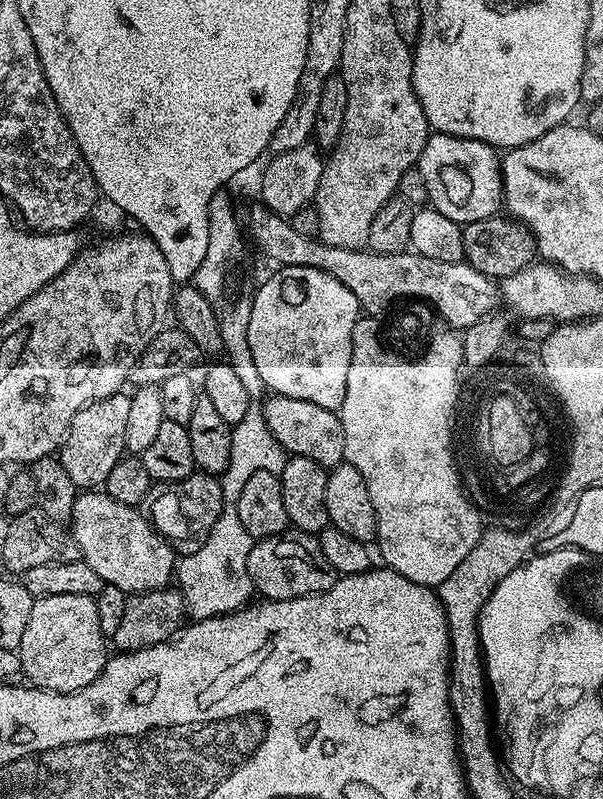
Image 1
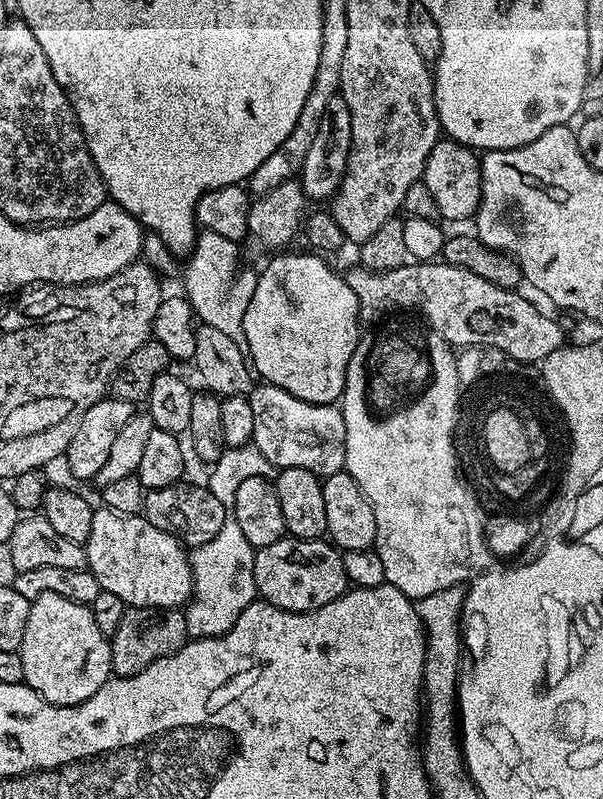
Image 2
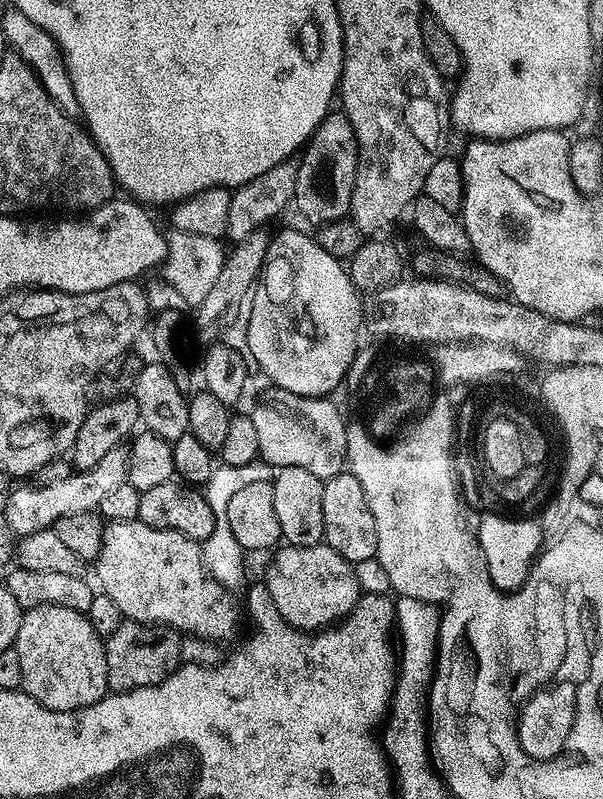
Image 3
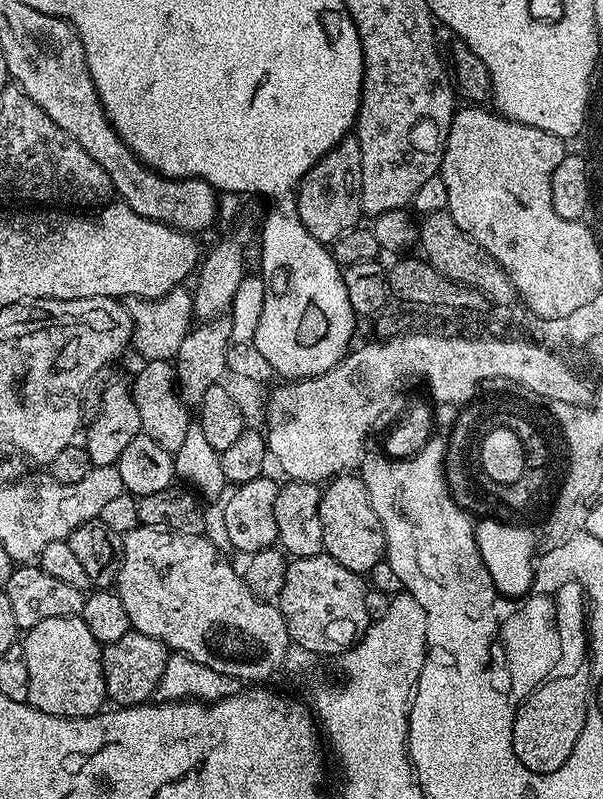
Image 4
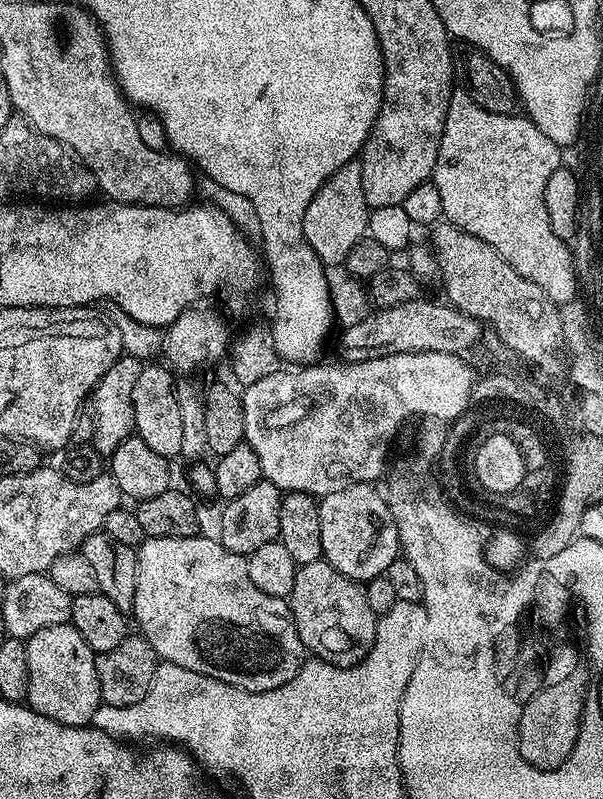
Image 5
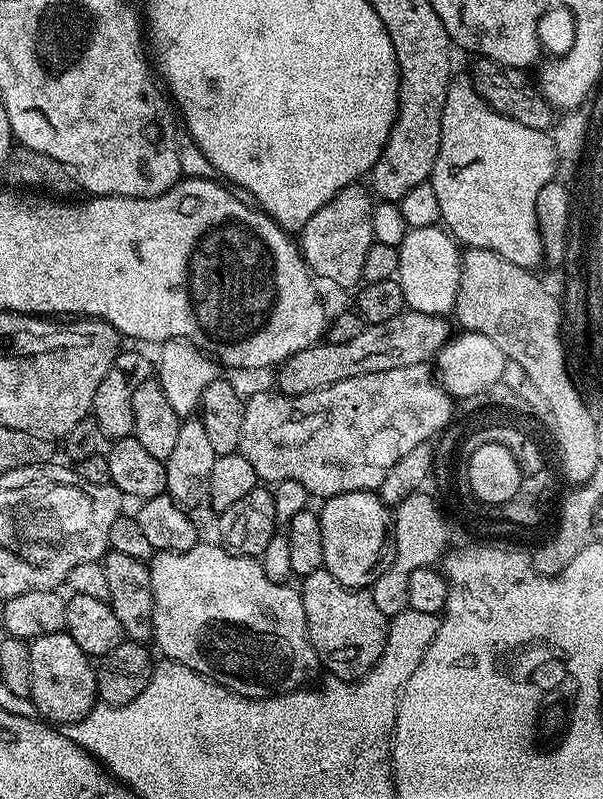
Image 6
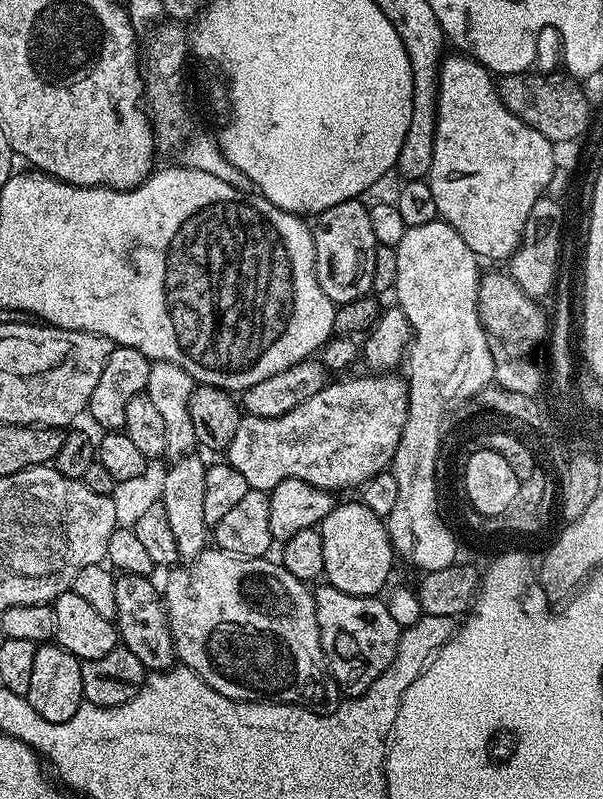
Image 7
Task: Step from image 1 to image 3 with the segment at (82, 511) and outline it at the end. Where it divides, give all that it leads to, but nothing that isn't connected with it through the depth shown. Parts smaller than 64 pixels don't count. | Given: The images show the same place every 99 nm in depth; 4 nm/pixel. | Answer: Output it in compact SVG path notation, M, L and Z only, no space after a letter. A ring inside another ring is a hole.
M139 518L105 523L100 559L95 561L94 568L101 586L104 587L101 588L103 595L114 598L118 610L122 610L122 614L129 620L167 626L181 634L209 642L232 640L240 628L242 608L241 605L240 608L236 605L236 600L232 597L235 595L208 575L201 545L174 530L146 526Z

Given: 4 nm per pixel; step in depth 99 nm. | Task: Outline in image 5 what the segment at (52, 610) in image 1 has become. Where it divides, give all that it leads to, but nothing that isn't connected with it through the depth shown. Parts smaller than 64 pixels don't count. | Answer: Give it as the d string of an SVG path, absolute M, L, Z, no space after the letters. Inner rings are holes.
M71 622L46 626L26 642L26 659L30 661L30 690L27 703L38 714L59 724L83 728L91 725L102 703L96 669L97 653L86 646L86 638L78 634Z

